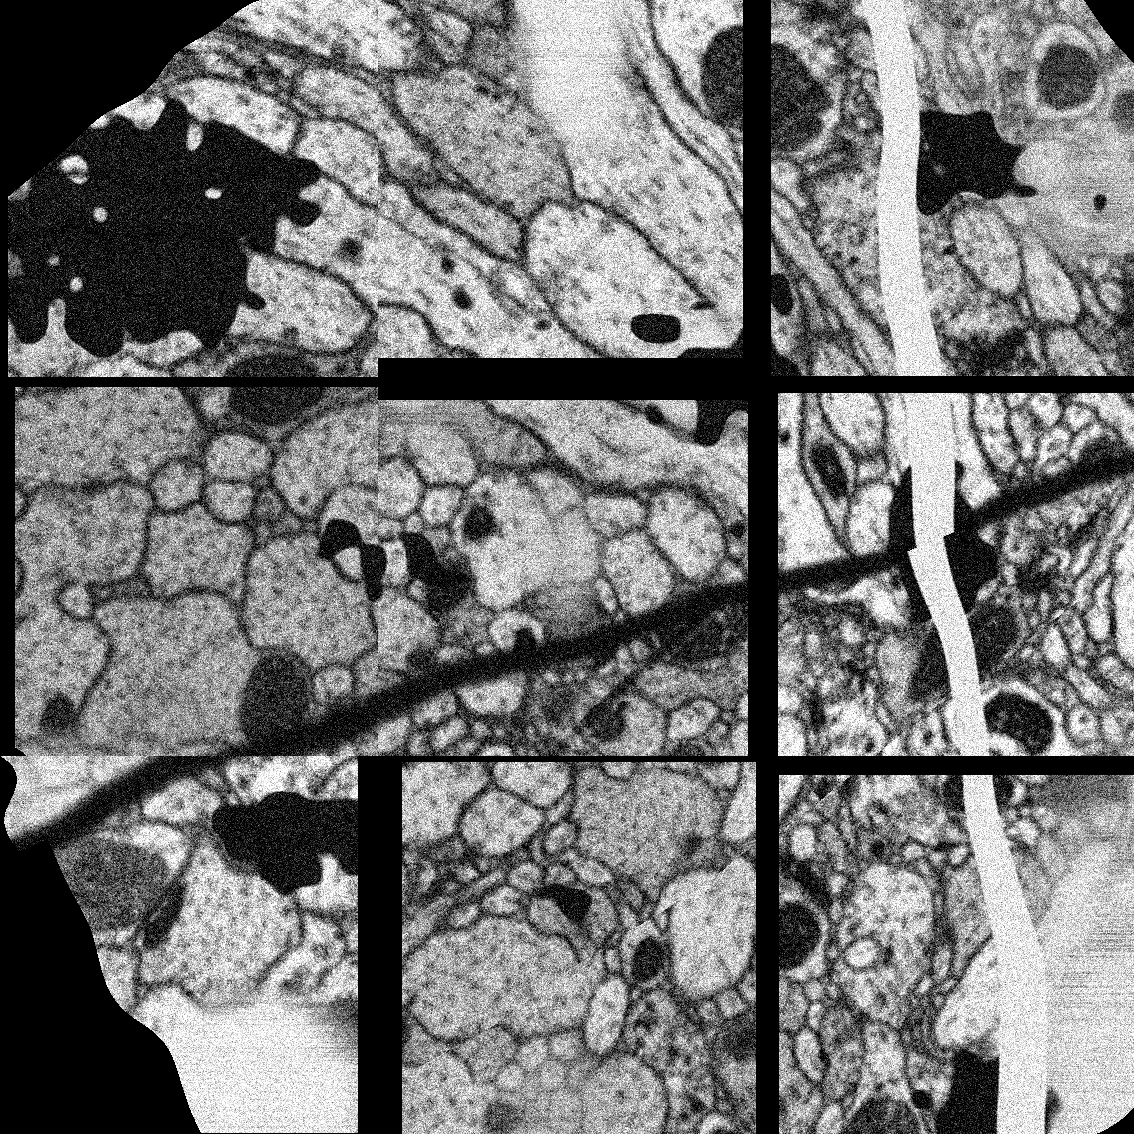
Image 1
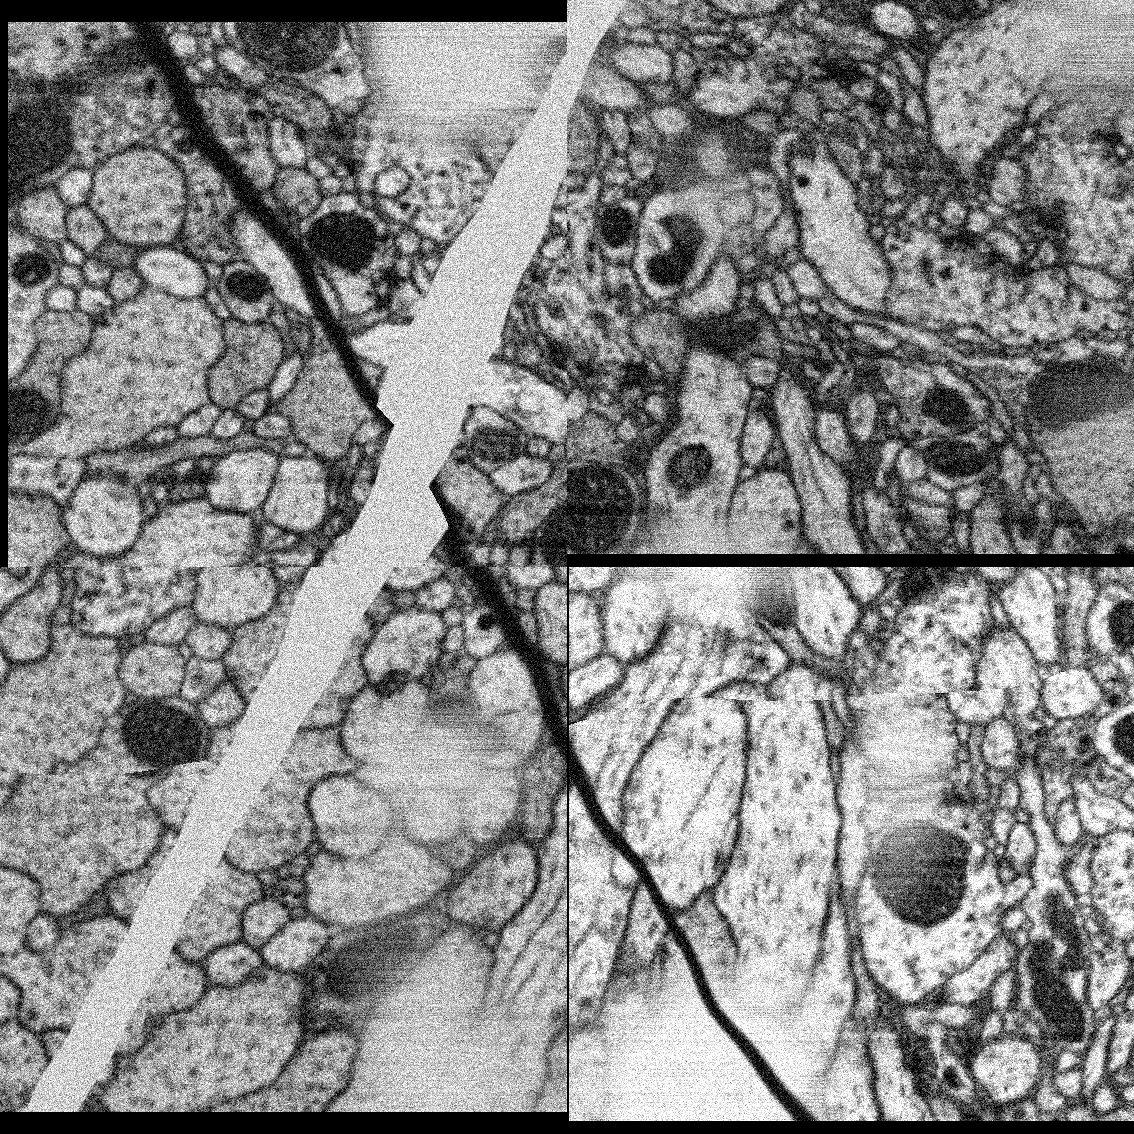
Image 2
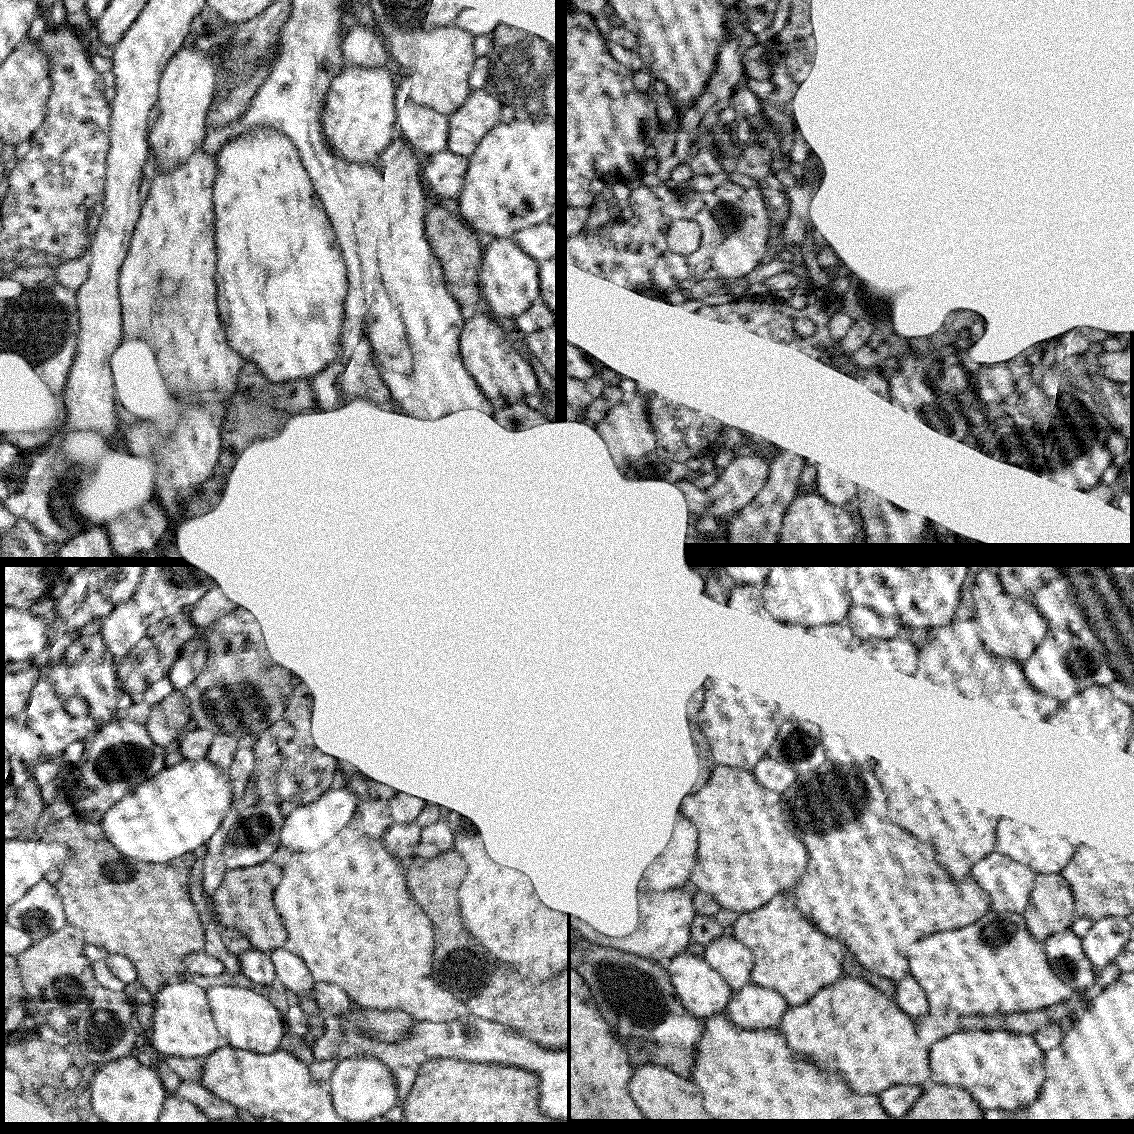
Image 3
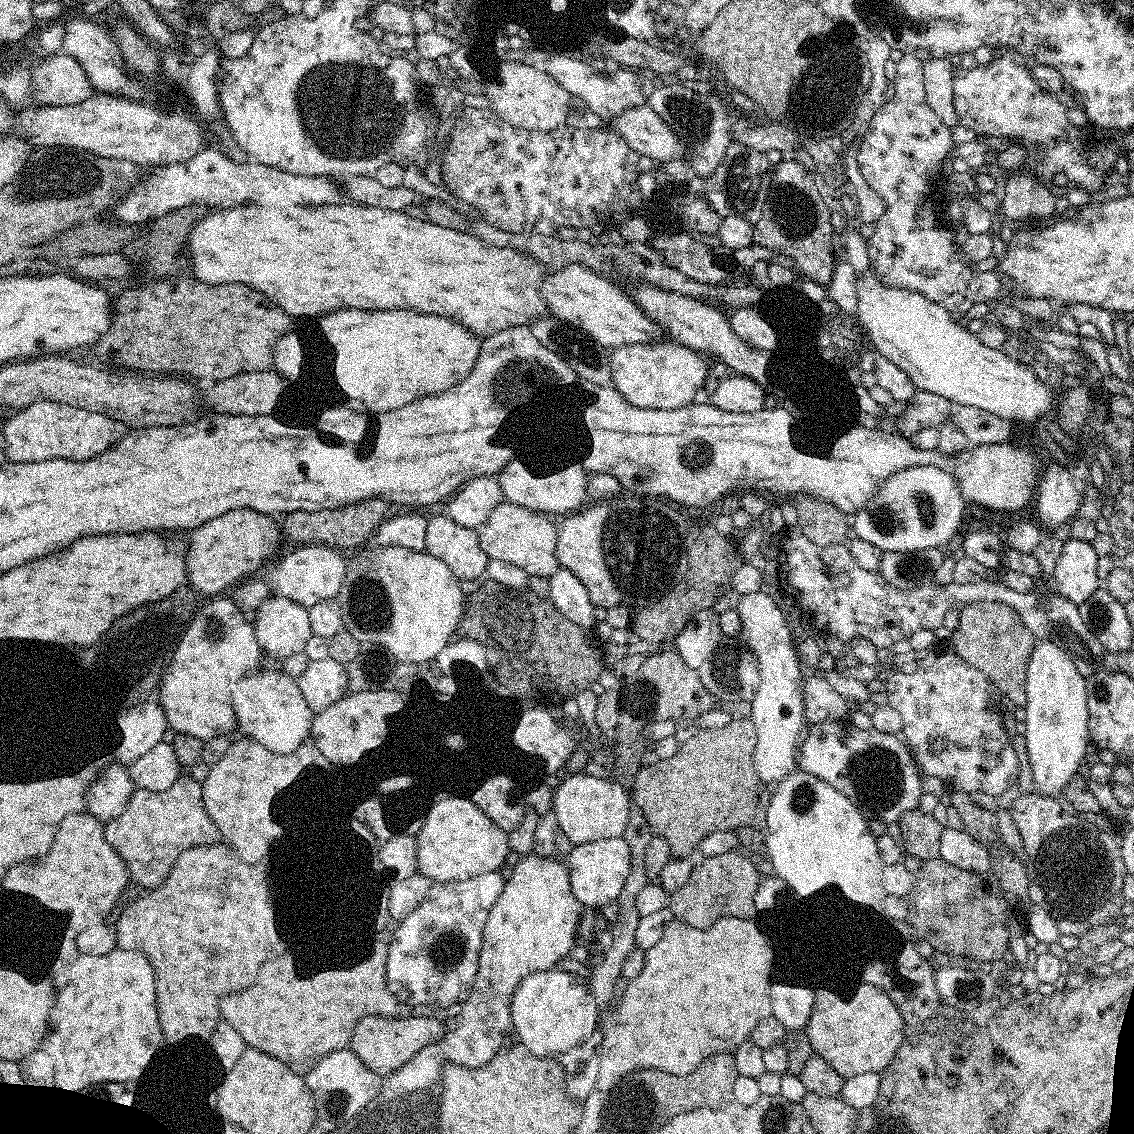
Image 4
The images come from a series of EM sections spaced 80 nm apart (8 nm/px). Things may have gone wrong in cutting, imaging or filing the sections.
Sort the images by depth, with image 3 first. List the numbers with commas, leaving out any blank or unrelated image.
3, 1, 2, 4

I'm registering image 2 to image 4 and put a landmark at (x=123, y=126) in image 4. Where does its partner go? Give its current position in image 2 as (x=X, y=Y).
(x=857, y=1089)

